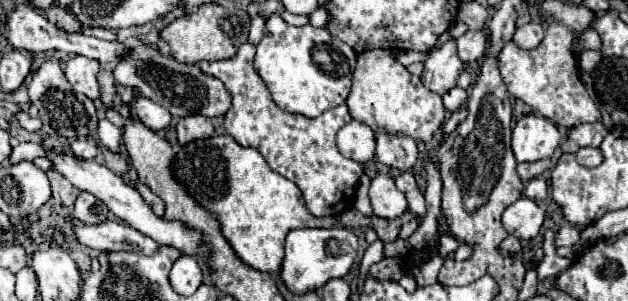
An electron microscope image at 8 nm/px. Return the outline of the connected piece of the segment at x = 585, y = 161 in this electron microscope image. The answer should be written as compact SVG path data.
M582 148L582 150L576 152L576 158L582 166L588 166L588 168L600 166L604 162L604 156L602 156L600 148Z

